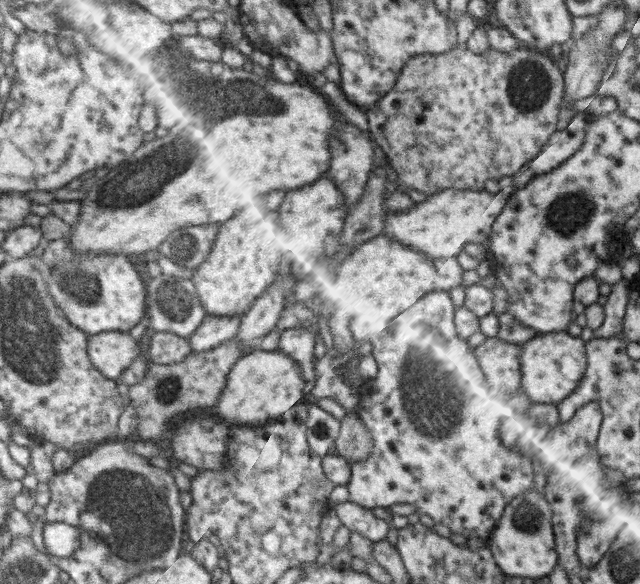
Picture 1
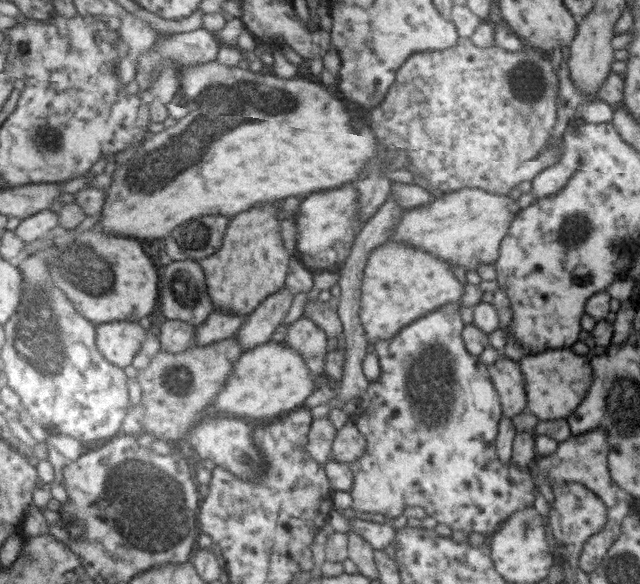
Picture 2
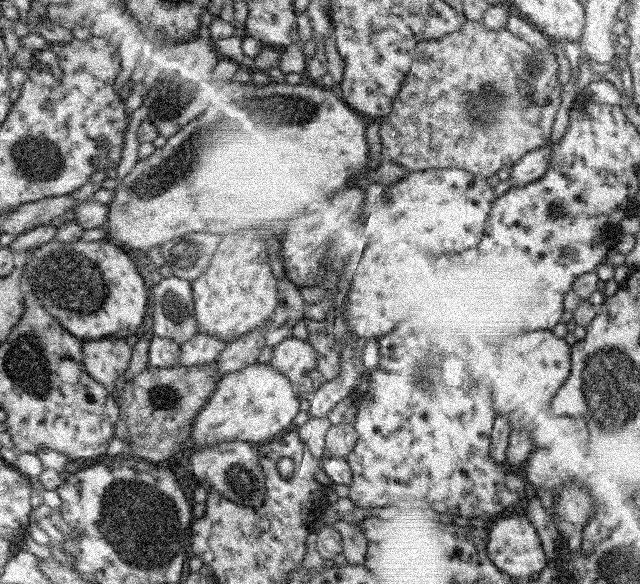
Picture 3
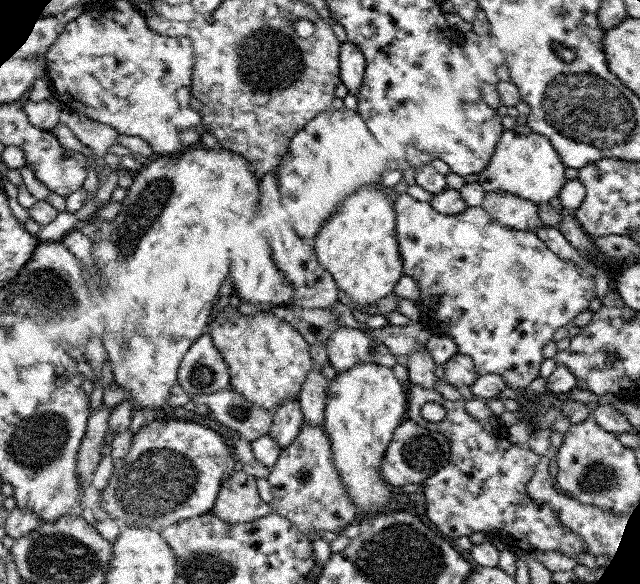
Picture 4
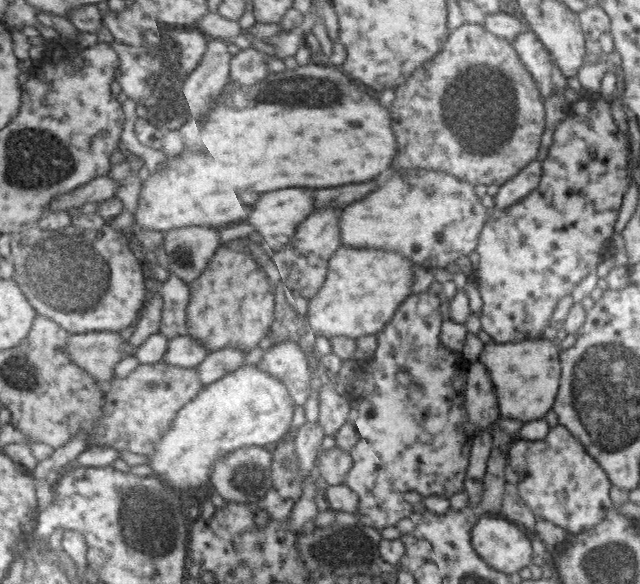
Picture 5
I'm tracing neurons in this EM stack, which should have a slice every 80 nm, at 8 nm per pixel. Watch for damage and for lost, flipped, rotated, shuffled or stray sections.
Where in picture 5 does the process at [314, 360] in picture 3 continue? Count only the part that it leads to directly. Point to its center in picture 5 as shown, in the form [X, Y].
[287, 362]

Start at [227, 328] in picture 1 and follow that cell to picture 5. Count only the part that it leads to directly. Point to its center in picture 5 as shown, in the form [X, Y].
[186, 351]

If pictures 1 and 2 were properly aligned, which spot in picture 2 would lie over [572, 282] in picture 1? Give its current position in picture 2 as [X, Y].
[582, 297]

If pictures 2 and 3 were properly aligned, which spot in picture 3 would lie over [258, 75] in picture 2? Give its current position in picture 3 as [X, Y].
[262, 84]

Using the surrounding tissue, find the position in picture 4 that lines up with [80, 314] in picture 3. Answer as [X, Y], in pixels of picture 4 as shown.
[190, 491]

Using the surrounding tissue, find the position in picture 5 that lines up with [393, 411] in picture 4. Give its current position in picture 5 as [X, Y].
[264, 430]

